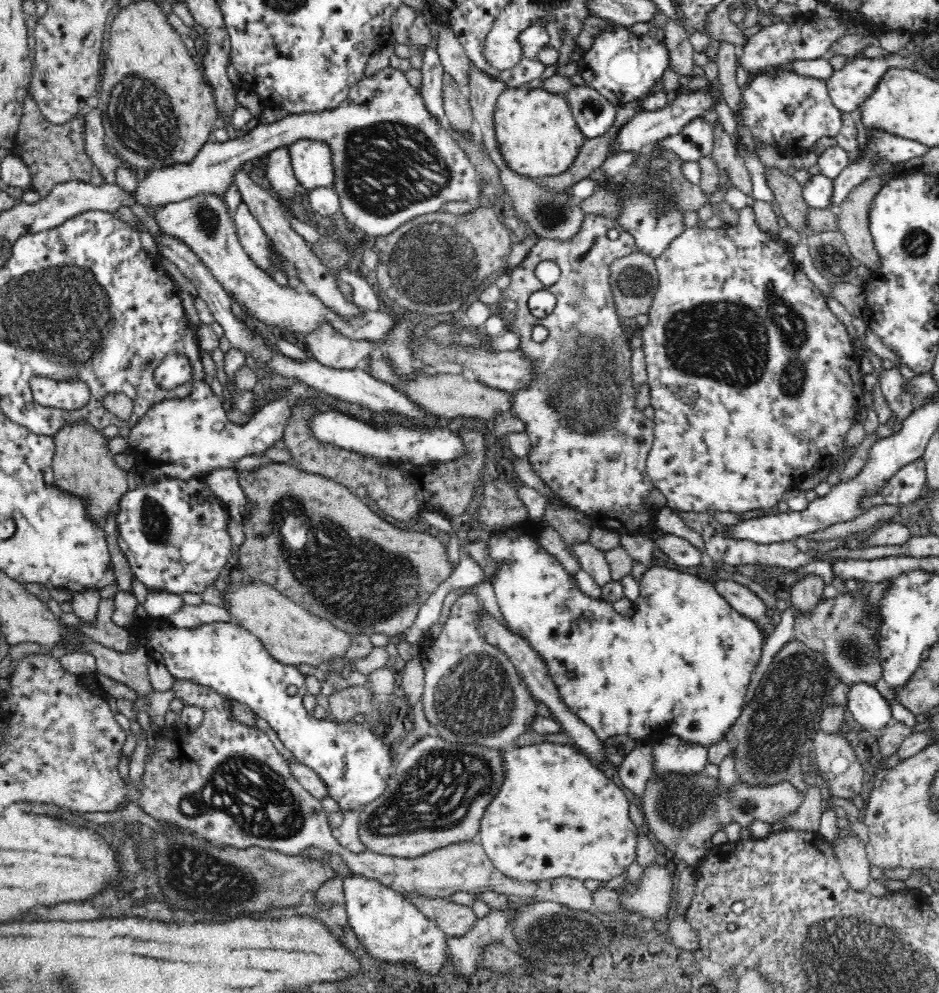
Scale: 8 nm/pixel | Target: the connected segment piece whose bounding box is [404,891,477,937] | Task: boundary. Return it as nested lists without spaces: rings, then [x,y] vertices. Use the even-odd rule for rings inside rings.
[[[414,891],[404,896],[422,914],[434,921],[440,930],[448,937],[457,937],[464,934],[477,917],[468,905],[451,901],[449,897],[432,898]]]

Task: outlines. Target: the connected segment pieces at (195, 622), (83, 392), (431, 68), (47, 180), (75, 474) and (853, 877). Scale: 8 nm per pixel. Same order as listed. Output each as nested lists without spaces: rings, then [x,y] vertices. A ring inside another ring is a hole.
[[[204,601],[198,605],[182,603],[179,610],[172,613],[167,620],[180,628],[192,628],[209,622],[234,621],[221,604],[213,605]]]
[[[50,379],[33,381],[38,404],[61,409],[77,409],[88,402],[89,391],[84,383],[68,383]]]
[[[427,47],[422,52],[423,65],[421,68],[421,83],[417,87],[420,93],[422,102],[426,112],[438,124],[445,125],[446,113],[443,109],[443,94],[442,94],[442,75],[443,64],[439,59],[438,53],[434,49]]]
[[[31,94],[24,100],[23,113],[17,128],[15,142],[12,146],[13,155],[26,163],[31,176],[31,186],[39,197],[46,198],[56,184],[64,182],[81,182],[102,186],[104,177],[96,163],[86,151],[86,112],[80,111],[64,124],[52,124],[41,113]]]
[[[86,419],[64,423],[53,437],[55,442],[51,466],[55,475],[53,484],[86,499],[88,501],[86,511],[97,524],[103,524],[110,511],[118,506],[119,500],[131,489],[128,483],[129,471],[123,470],[116,463],[114,459],[116,454],[112,453],[108,443],[110,439]]]
[[[850,832],[838,837],[832,845],[844,878],[854,890],[864,890],[870,882],[873,866],[867,858],[864,842]]]

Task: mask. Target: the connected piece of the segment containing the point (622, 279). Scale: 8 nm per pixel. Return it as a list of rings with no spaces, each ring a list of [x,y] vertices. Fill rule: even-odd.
[[[642,253],[618,258],[611,265],[610,287],[620,318],[649,315],[659,284],[655,260]]]

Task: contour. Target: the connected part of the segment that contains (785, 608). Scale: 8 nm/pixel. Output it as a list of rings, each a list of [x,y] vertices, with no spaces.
[[[791,600],[787,604],[782,605],[781,621],[774,628],[770,637],[766,640],[766,644],[762,649],[760,660],[754,666],[754,674],[752,674],[752,680],[746,688],[746,694],[744,695],[744,702],[742,703],[742,710],[744,710],[749,703],[753,700],[755,692],[759,687],[759,683],[764,673],[772,661],[774,655],[786,644],[789,643],[793,635],[794,624],[794,612],[796,607],[792,605]]]

